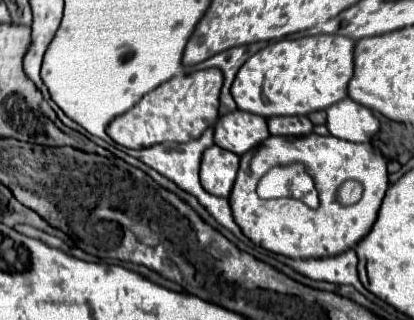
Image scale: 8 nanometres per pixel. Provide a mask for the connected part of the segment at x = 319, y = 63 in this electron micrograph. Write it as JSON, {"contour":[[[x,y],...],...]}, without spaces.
{"contour":[[[314,35],[270,43],[240,67],[232,85],[232,97],[238,109],[266,119],[274,115],[308,115],[326,109],[348,97],[348,83],[354,75],[354,45],[356,43],[344,35]]]}

